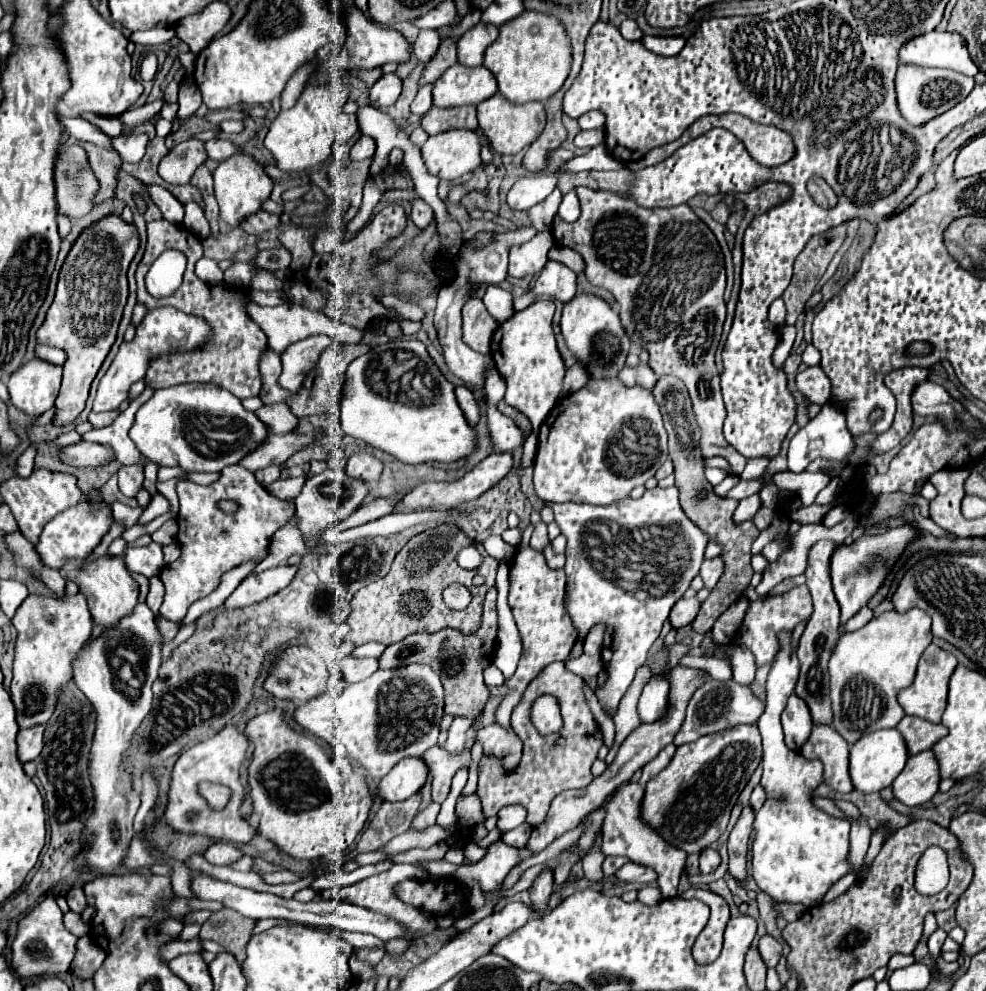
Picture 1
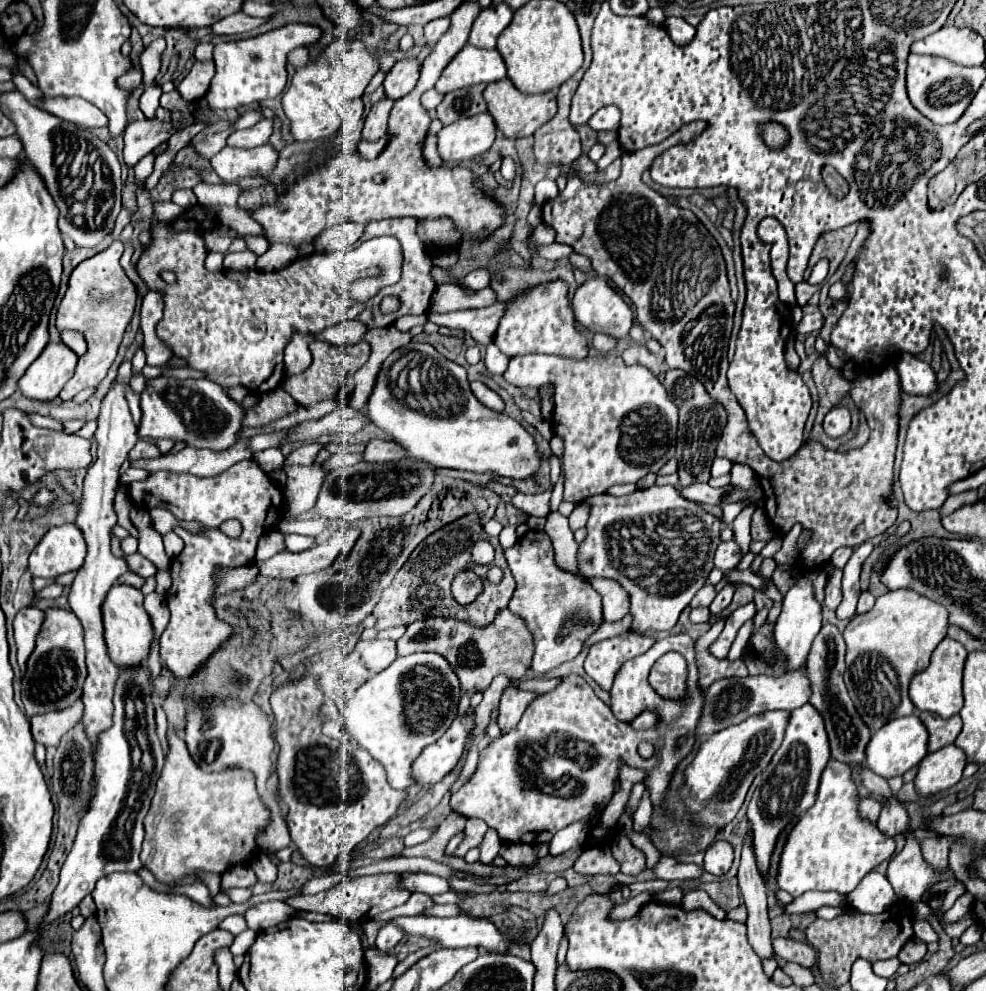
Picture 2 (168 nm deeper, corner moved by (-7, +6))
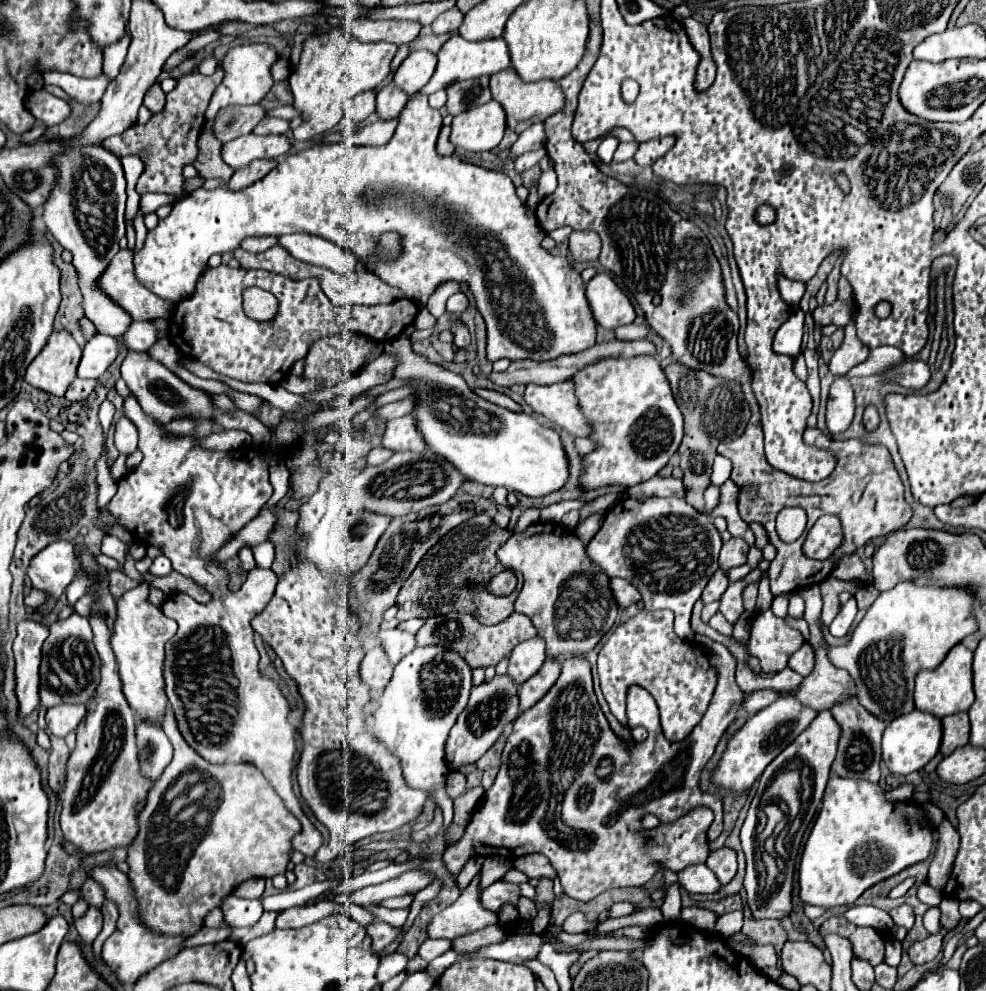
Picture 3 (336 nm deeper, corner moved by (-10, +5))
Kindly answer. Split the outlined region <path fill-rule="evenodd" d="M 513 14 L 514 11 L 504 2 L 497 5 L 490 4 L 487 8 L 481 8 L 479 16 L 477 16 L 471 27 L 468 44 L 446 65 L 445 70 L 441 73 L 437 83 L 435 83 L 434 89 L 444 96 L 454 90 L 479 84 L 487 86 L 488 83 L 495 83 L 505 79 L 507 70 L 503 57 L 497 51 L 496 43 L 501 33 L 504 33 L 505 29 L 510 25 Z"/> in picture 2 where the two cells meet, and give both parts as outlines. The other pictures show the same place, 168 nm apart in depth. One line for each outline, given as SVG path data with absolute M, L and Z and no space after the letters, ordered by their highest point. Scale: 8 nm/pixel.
M504 2L481 8L471 27L468 44L479 49L496 49L498 38L510 25L513 14L514 11Z
M467 44L452 61L446 65L434 89L438 93L449 94L454 90L473 85L495 83L507 77L503 57L496 49L479 49Z

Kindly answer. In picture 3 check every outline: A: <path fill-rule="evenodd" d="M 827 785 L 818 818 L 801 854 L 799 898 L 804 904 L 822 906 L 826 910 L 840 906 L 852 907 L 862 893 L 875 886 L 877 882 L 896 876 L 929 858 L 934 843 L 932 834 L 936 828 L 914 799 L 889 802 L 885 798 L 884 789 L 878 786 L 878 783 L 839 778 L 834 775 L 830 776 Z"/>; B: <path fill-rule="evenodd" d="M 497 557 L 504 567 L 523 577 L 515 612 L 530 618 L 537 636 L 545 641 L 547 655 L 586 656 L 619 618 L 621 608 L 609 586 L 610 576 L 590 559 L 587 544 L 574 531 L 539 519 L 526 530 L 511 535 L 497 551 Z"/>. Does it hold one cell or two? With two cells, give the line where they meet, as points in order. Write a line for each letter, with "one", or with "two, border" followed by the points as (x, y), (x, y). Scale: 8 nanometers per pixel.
A: one
B: one

